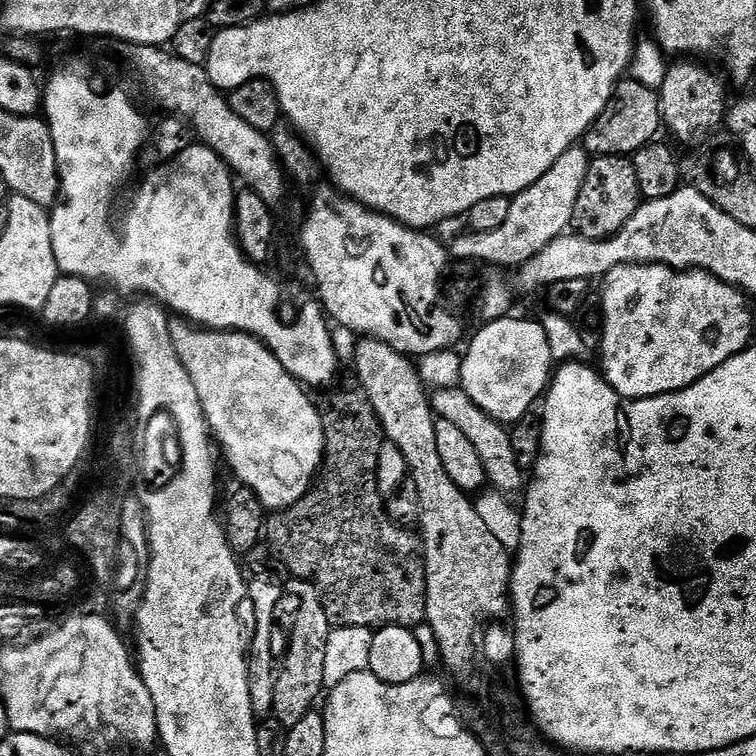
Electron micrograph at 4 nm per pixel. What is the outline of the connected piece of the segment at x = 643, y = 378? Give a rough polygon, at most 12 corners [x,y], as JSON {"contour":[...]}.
{"contour":[[623,264],[602,284],[602,375],[682,390],[753,339],[711,272]]}

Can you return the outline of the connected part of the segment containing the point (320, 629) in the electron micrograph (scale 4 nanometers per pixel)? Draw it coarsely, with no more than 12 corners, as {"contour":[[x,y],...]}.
{"contour":[[289,579],[300,596],[271,715],[286,730],[325,691],[326,618],[320,592]]}

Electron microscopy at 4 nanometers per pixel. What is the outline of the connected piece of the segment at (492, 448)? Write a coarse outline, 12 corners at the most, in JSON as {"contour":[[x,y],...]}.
{"contour":[[460,386],[433,391],[433,413],[470,438],[487,483],[525,491],[510,431]]}

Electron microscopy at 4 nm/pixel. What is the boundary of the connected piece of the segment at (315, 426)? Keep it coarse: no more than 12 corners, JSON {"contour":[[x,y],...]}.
{"contour":[[173,327],[215,443],[265,509],[324,463],[305,385],[246,332]]}

